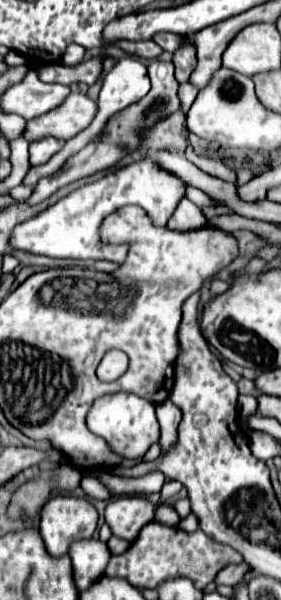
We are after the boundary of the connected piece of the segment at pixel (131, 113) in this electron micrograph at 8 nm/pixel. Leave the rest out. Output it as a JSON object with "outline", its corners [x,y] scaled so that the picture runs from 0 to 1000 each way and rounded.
{"outline":[[[537,100],[530,107],[530,130],[537,130],[537,150],[523,153],[516,163],[502,163],[495,170],[466,173],[459,180],[416,187],[409,193],[395,193],[395,200],[374,207],[367,220],[352,223],[352,233],[331,233],[317,237],[295,250],[281,250],[274,257],[260,257],[217,280],[210,287],[196,287],[189,293],[160,293],[132,303],[117,323],[89,333],[89,340],[103,343],[125,343],[153,333],[167,333],[181,323],[196,323],[210,313],[267,303],[267,300],[288,300],[288,297],[310,297],[310,293],[331,293],[359,283],[381,283],[395,277],[409,277],[431,263],[452,260],[452,253],[466,250],[495,250],[509,247],[509,233],[516,233],[516,220],[537,217],[566,200],[609,193],[616,187],[644,183],[644,167],[630,160],[630,150],[637,150],[637,137],[623,133],[616,127],[616,103],[573,103],[573,100]]]}

